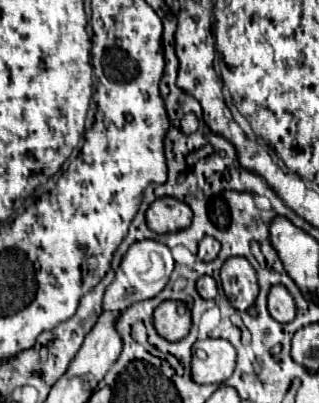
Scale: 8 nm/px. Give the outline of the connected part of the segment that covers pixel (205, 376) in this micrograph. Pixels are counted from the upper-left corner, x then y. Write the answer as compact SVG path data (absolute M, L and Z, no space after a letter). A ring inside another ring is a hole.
M225 339L195 341L191 379L195 383L221 383L233 375L235 357L235 347Z

